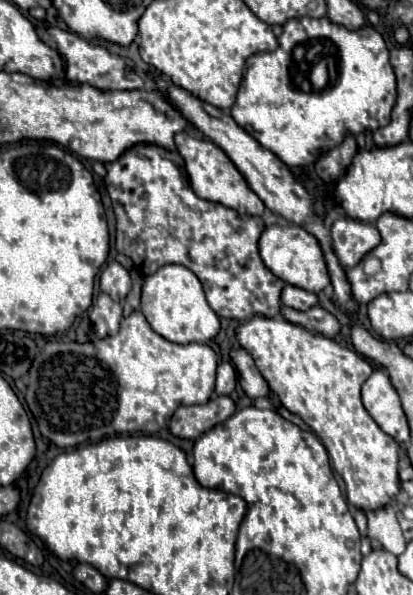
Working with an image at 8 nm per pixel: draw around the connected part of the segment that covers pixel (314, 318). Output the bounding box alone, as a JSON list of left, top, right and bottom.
[283,305,341,339]

